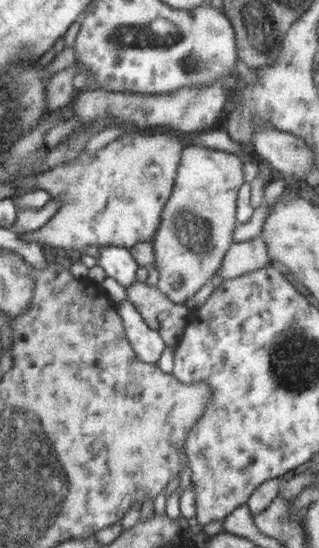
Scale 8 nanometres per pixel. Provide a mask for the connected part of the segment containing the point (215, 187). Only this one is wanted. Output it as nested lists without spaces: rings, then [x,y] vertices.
[[[187,146],[181,154],[180,168],[177,170],[176,186],[164,205],[161,228],[152,238],[153,260],[151,265],[157,268],[159,278],[156,287],[175,304],[184,304],[185,300],[192,298],[193,294],[219,270],[222,257],[233,244],[231,233],[236,227],[235,196],[243,182],[241,174],[242,158],[219,152],[211,148]]]

